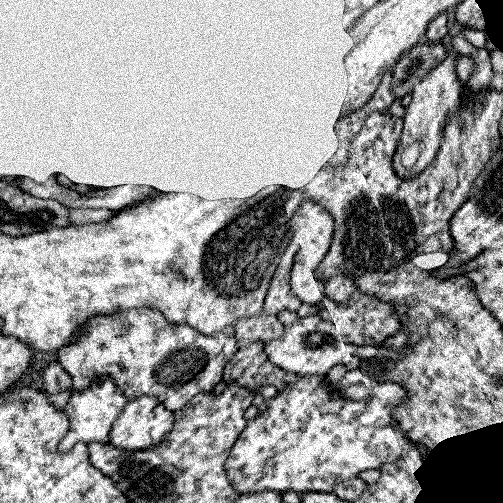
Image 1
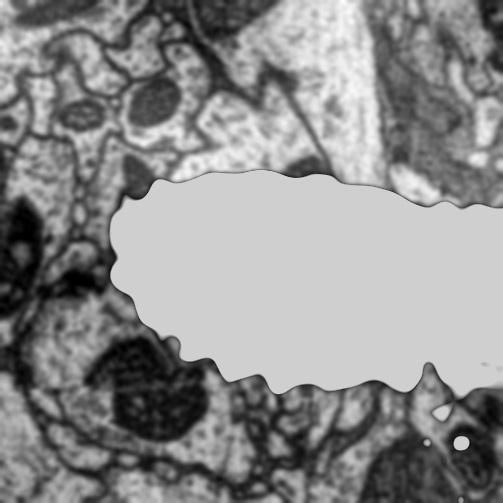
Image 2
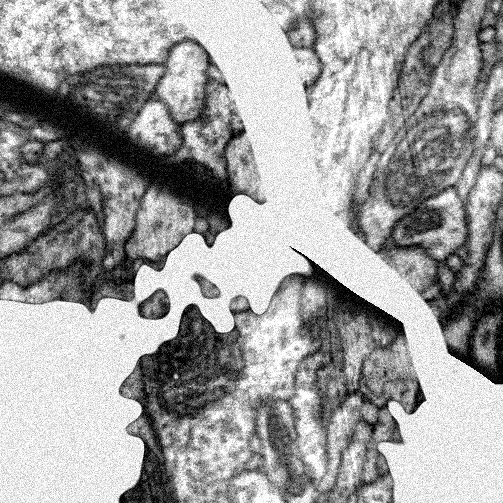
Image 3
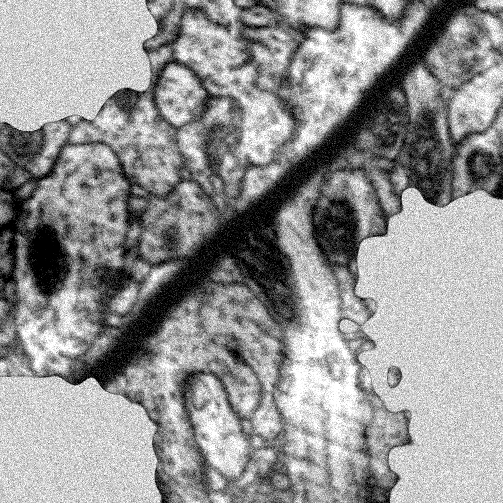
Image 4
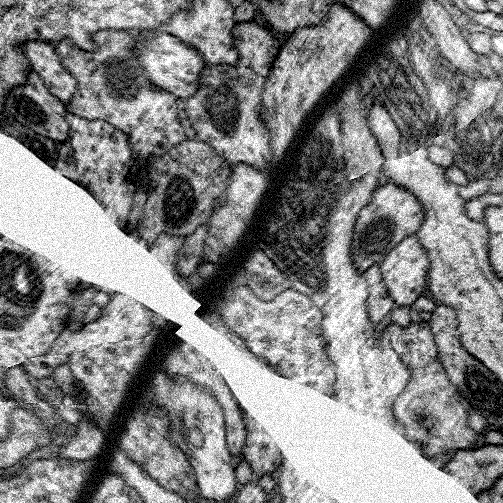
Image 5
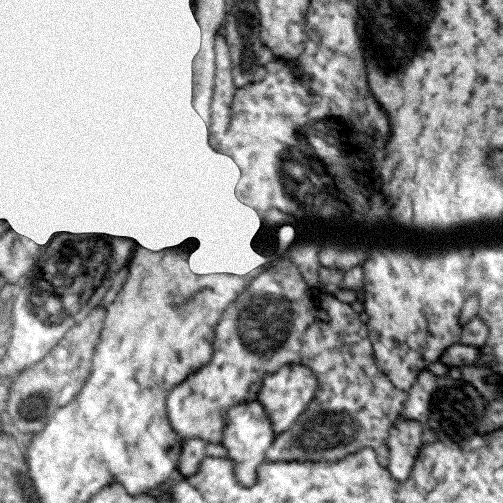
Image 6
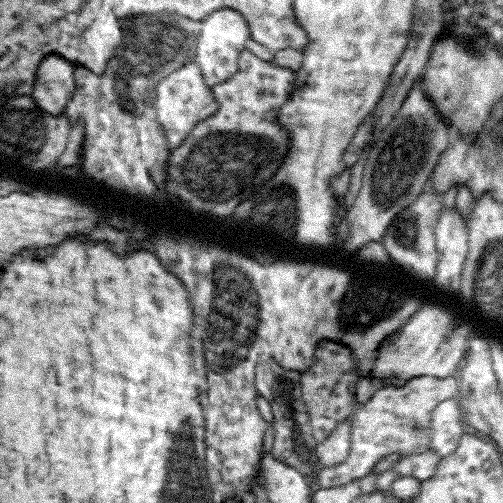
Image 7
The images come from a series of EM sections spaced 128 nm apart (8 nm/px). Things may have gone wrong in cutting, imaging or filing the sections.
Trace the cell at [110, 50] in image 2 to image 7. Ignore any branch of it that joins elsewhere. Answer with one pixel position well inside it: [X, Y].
[224, 33]

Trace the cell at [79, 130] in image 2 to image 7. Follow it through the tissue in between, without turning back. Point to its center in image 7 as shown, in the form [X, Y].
[122, 112]

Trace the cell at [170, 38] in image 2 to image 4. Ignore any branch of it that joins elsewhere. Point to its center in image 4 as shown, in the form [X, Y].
[258, 17]

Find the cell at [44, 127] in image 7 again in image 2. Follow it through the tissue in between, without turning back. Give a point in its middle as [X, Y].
[8, 125]

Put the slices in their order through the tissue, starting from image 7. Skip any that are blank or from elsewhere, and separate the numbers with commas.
7, 3, 6, 1, 4, 5, 2

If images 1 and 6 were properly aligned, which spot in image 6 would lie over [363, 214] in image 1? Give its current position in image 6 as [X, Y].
[318, 170]

